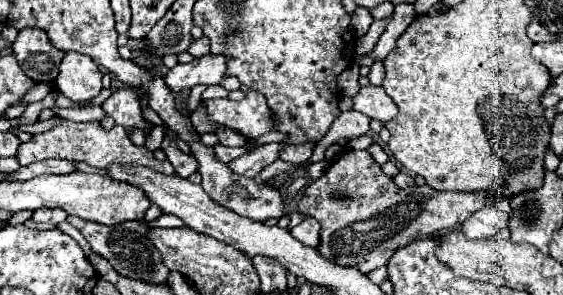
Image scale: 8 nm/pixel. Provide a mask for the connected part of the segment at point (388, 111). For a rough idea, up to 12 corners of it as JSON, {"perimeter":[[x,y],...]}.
{"perimeter":[[378,86],[360,88],[352,108],[390,122],[398,106]]}

